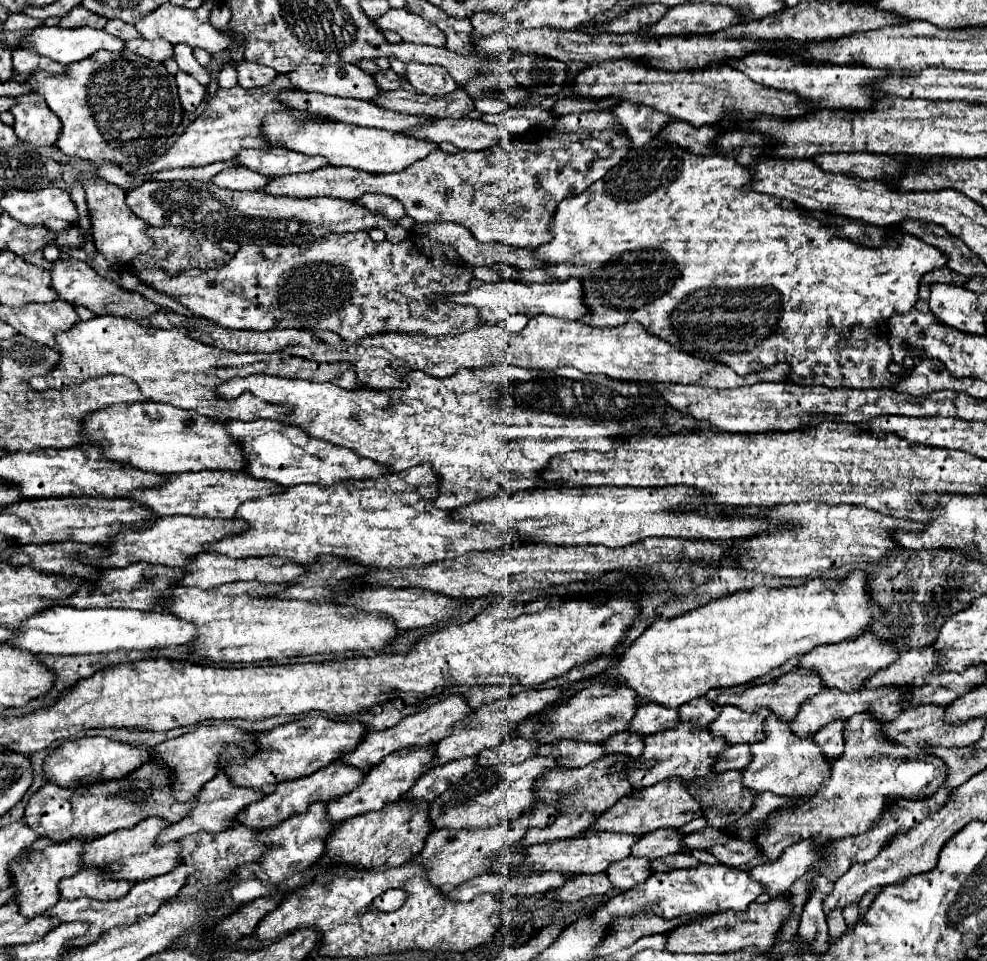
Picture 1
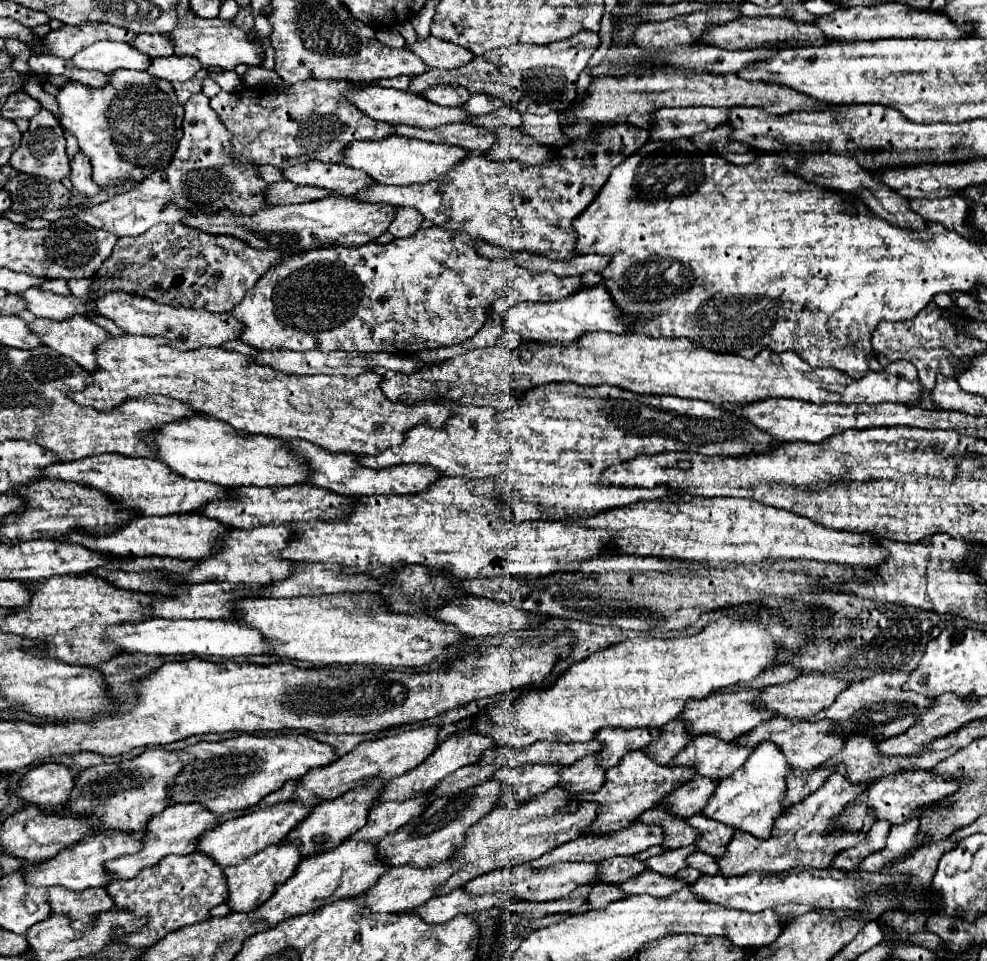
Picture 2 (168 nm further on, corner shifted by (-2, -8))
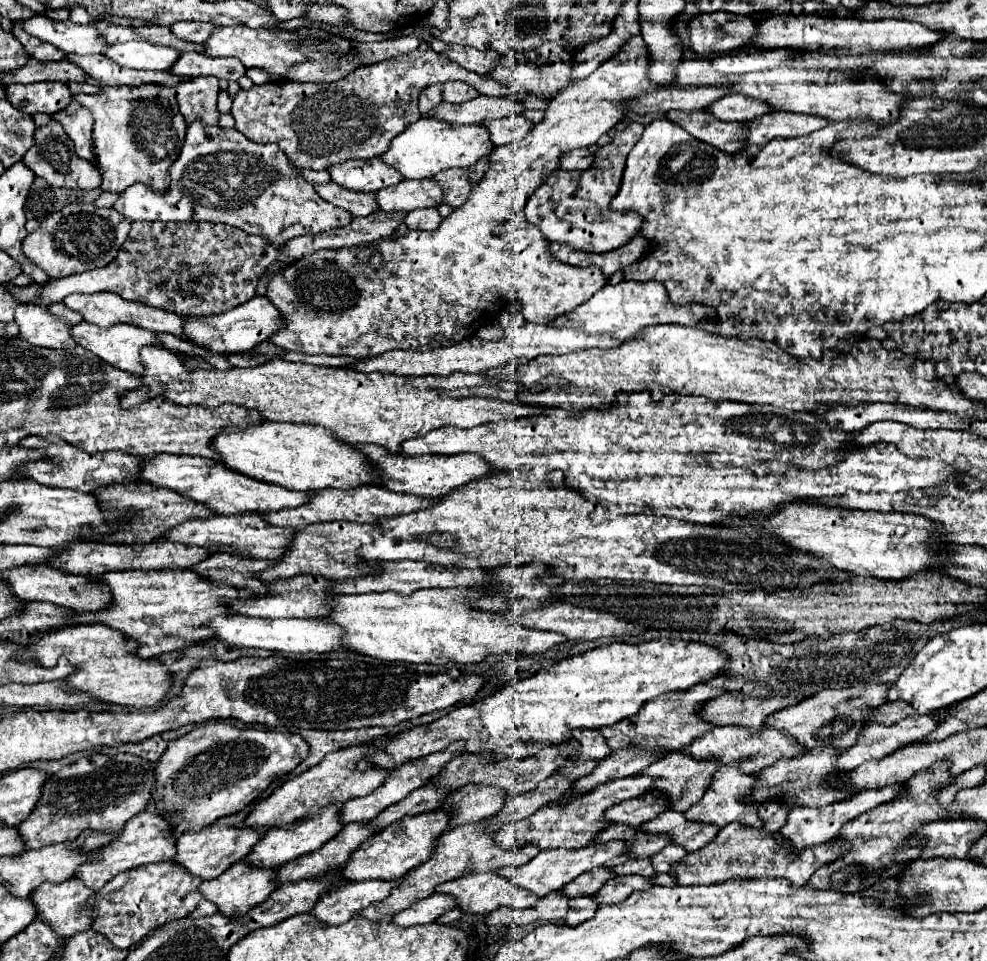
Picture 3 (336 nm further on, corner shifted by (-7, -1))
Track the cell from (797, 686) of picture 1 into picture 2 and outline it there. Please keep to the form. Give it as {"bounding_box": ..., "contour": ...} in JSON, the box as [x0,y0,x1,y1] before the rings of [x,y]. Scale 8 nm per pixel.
{"bounding_box":[678,689,772,741],"contour":[[[756,689],[712,693],[710,697],[704,697],[702,701],[690,701],[690,705],[686,705],[686,709],[682,711],[682,717],[678,717],[678,719],[686,723],[686,731],[692,737],[698,737],[702,733],[718,733],[718,737],[722,737],[722,741],[732,741],[732,739],[748,733],[750,729],[754,729],[760,721],[772,719],[770,711],[758,709],[754,705],[758,693],[760,691],[756,691]]]}

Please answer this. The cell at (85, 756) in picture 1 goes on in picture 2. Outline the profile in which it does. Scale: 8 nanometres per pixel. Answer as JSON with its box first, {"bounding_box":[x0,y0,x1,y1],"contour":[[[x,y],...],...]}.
{"bounding_box":[16,763,76,813],"contour":[[[44,763],[22,777],[16,795],[26,805],[34,805],[44,813],[58,813],[66,805],[74,777],[76,775],[70,777],[70,769],[64,765]]]}

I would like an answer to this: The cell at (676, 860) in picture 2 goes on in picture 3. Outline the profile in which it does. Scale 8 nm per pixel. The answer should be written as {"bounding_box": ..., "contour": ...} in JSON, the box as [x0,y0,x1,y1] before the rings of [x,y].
{"bounding_box":[615,858,657,878],"contour":[[[631,858],[625,864],[615,866],[615,874],[639,874],[639,876],[647,876],[653,878],[657,872],[651,864],[651,858]]]}

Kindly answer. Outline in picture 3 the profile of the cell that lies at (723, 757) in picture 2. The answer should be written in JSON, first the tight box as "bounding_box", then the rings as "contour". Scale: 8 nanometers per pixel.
{"bounding_box":[641,750,723,812],"contour":[[[671,750],[665,758],[661,758],[659,762],[651,764],[649,768],[645,768],[641,774],[651,774],[655,778],[655,786],[651,786],[655,792],[661,794],[669,794],[671,800],[671,808],[685,812],[689,806],[693,806],[695,802],[699,802],[699,798],[703,798],[703,794],[707,792],[713,774],[723,766],[721,760],[717,758],[691,758],[689,752],[683,750]]]}

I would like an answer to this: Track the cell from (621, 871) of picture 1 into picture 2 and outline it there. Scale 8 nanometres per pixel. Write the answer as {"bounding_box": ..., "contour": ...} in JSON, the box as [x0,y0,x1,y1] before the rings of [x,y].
{"bounding_box":[588,883,624,909],"contour":[[[596,883],[592,885],[592,891],[588,895],[588,909],[604,909],[610,901],[618,901],[622,897],[624,893],[618,889],[618,885]]]}

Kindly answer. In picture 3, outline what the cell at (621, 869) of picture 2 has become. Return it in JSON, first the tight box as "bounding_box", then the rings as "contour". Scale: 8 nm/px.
{"bounding_box":[563,866,615,898],"contour":[[[597,866],[593,870],[587,870],[587,874],[581,874],[579,878],[575,878],[575,882],[569,882],[563,888],[563,894],[567,894],[569,898],[575,898],[579,894],[597,894],[601,890],[601,886],[615,878],[615,870],[607,868],[607,866]]]}

